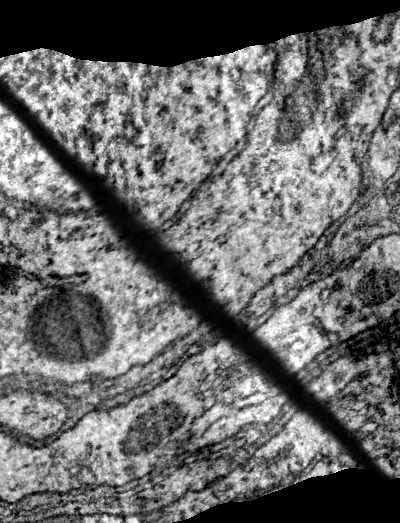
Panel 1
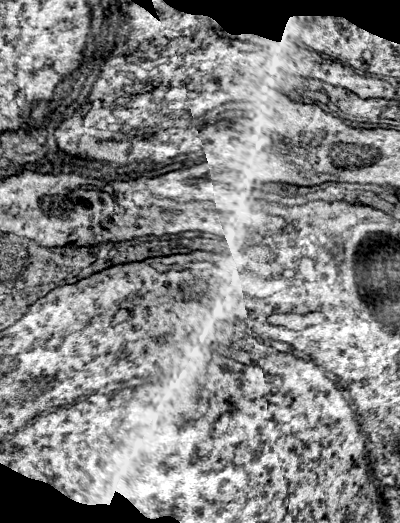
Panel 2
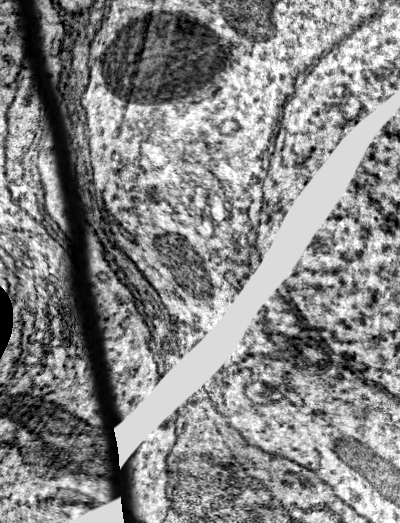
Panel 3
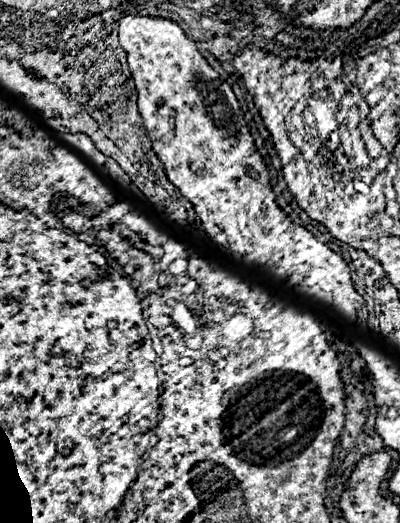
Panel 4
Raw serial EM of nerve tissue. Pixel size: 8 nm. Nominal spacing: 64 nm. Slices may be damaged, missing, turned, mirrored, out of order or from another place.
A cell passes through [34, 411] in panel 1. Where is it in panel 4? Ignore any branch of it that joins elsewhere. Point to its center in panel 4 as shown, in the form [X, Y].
[362, 504]

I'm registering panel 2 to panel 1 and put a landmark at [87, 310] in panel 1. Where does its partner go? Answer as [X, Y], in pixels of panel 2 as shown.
[371, 284]

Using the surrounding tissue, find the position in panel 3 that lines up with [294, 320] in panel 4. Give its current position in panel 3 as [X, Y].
[105, 141]

